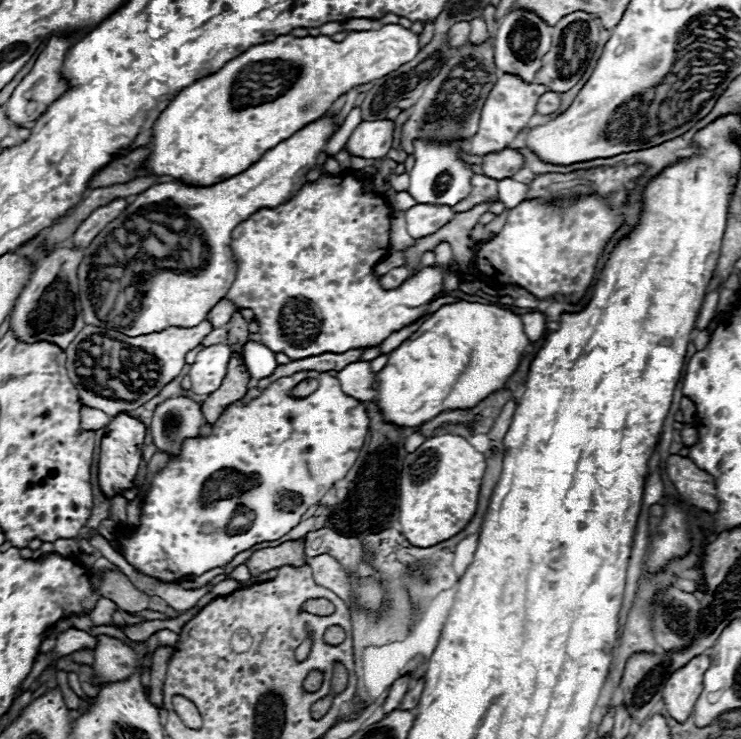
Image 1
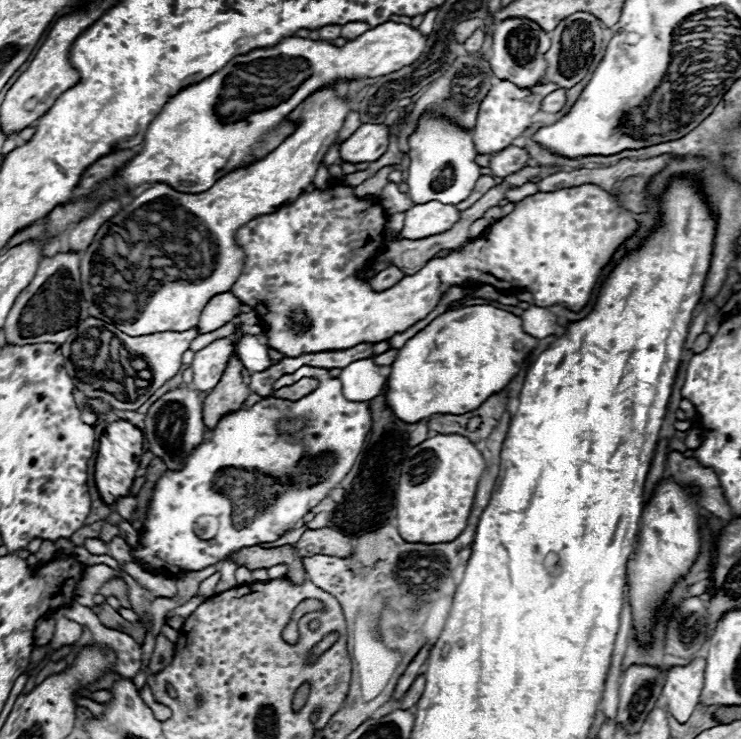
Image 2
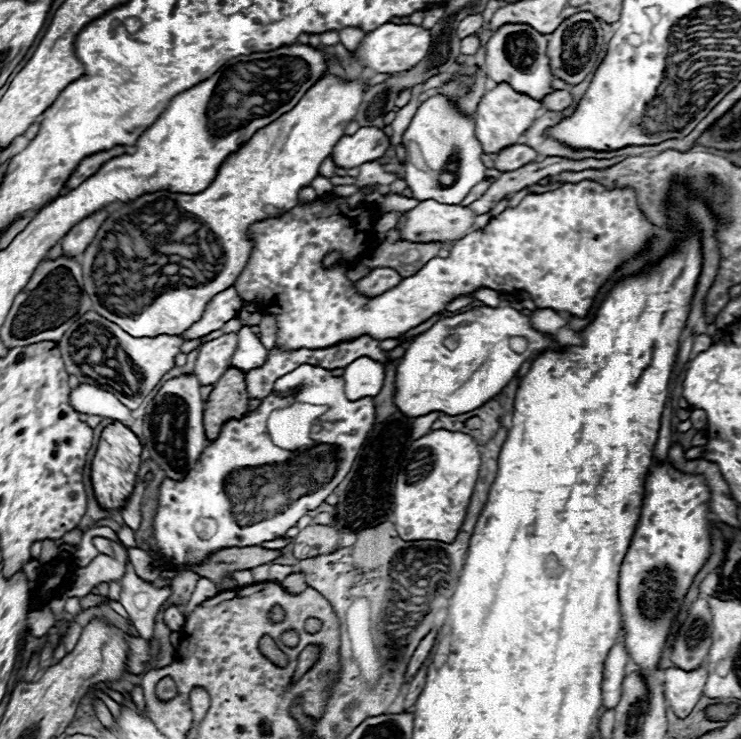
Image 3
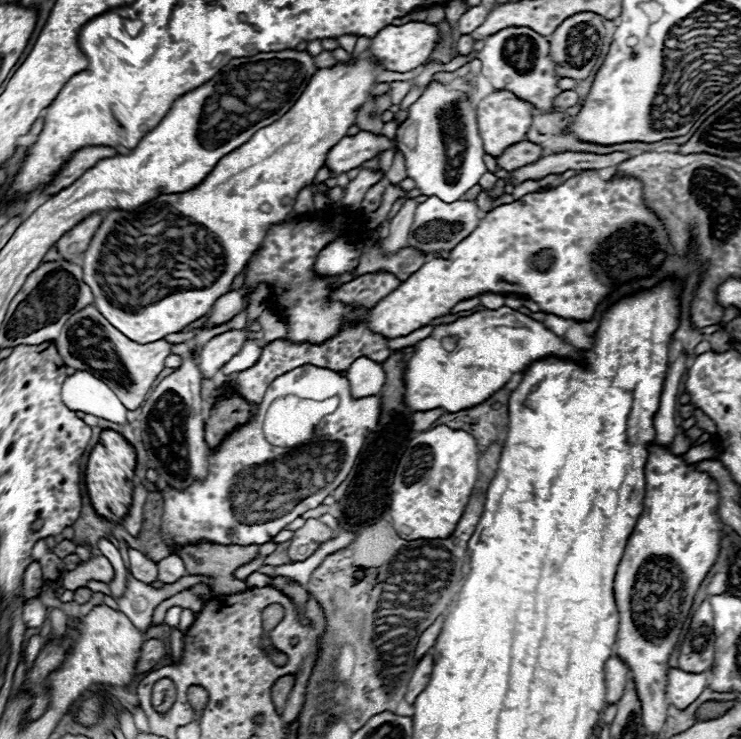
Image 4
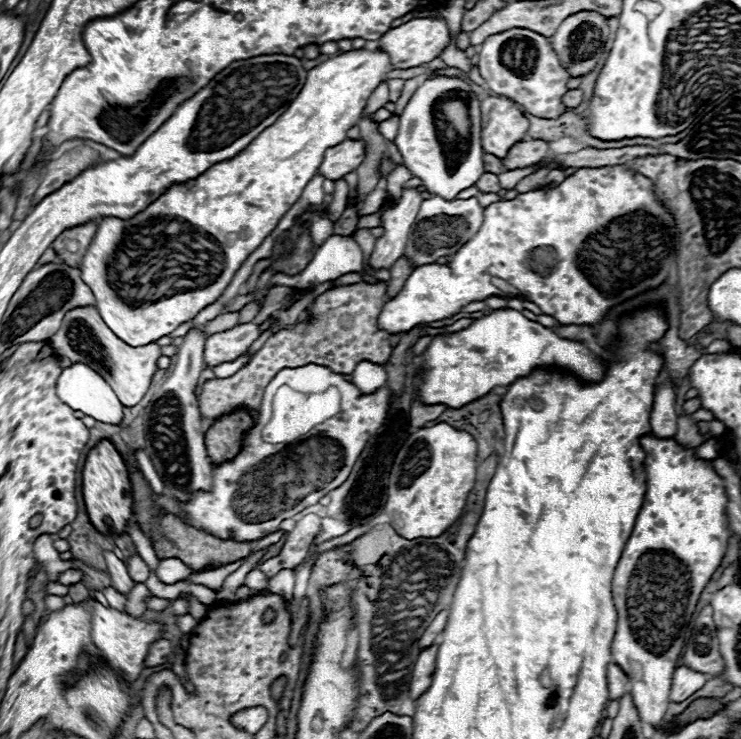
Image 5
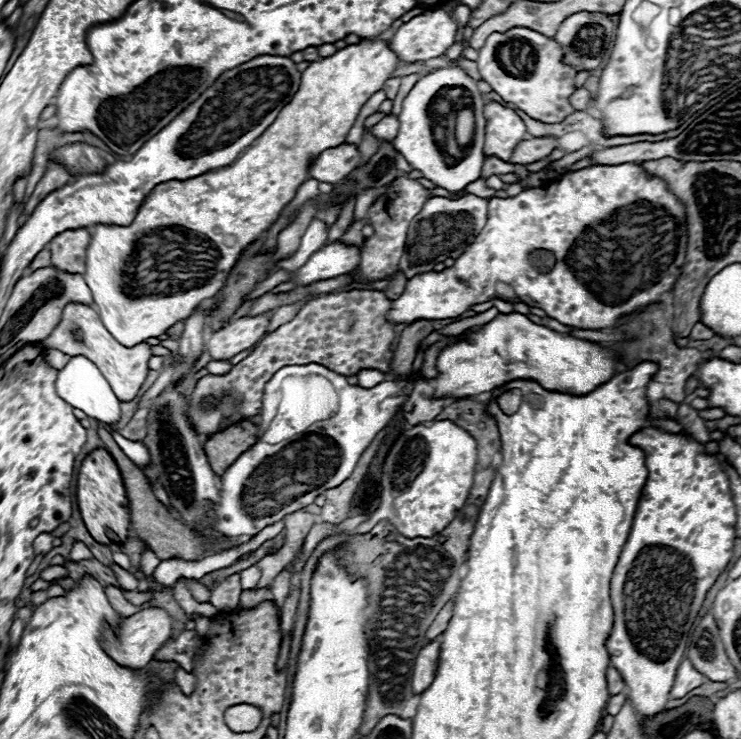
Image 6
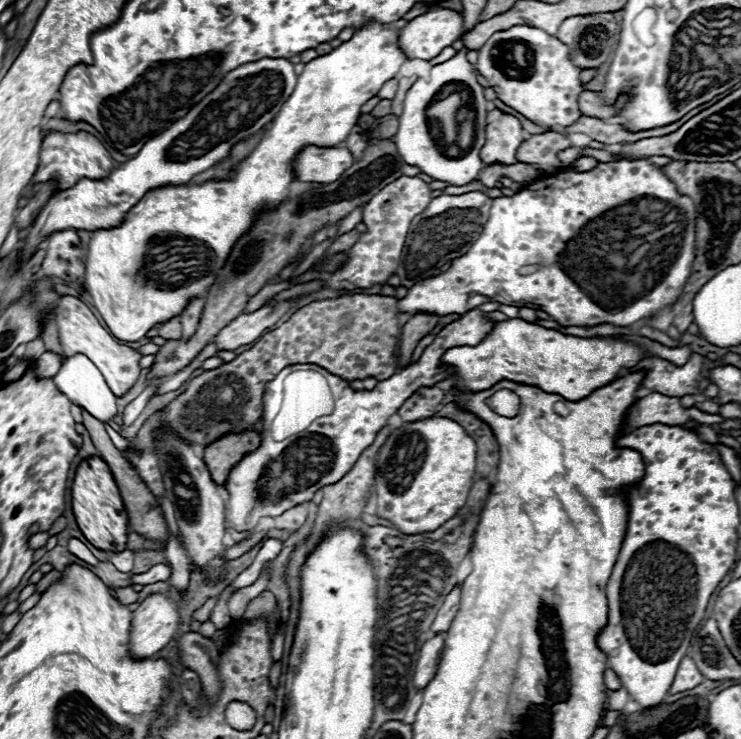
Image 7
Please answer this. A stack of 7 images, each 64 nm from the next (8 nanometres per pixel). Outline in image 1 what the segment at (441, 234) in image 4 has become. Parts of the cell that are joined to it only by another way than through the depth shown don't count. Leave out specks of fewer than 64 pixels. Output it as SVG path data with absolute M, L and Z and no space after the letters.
M416 204L406 210L406 230L412 238L424 238L446 226L454 218L454 210L438 204Z

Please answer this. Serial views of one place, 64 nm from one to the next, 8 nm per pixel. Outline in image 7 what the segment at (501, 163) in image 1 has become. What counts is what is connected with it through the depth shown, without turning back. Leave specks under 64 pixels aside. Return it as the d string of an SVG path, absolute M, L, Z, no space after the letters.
M544 132L544 134L534 134L528 140L524 140L516 152L518 162L526 164L536 164L544 172L556 172L560 168L558 152L570 148L570 140L566 134L560 132Z

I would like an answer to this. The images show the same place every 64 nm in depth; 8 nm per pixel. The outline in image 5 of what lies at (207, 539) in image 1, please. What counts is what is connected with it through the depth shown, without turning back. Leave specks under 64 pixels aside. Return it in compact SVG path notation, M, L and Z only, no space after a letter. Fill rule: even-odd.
M306 364L298 368L284 368L274 376L274 380L268 382L260 406L260 416L246 436L240 454L234 460L212 468L212 492L198 492L190 504L182 506L188 524L216 538L236 542L260 540L266 534L276 532L282 520L292 518L312 504L318 504L322 496L346 482L360 452L382 428L388 416L390 400L392 392L386 386L374 390L372 394L360 394L358 388L344 380L342 374L336 374L326 366ZM294 378L312 378L314 388L326 388L334 384L342 396L340 412L334 418L318 424L312 430L312 436L306 440L296 444L266 444L262 440L262 428L268 422L268 412L272 412L270 406L274 394L282 384L290 384L294 388Z

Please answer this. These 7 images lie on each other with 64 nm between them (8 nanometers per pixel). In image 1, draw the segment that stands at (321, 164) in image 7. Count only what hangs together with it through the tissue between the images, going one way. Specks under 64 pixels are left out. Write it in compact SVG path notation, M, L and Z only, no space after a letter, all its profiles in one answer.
M390 120L360 122L346 142L348 154L366 160L384 158L392 148L392 128L394 122Z

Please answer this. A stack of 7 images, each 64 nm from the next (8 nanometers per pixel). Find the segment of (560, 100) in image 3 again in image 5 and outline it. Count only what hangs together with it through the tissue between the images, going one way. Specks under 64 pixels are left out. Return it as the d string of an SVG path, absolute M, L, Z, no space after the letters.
M568 90L566 94L564 94L564 104L568 106L568 108L578 108L580 104L582 104L582 100L584 100L584 92L582 90Z

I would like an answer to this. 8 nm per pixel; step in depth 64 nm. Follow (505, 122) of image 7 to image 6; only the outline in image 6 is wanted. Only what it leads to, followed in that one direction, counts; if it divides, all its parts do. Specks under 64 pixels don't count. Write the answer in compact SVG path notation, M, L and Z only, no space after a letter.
M496 102L484 106L486 116L486 142L484 156L496 156L504 162L510 162L510 156L518 142L526 136L526 126L520 116Z

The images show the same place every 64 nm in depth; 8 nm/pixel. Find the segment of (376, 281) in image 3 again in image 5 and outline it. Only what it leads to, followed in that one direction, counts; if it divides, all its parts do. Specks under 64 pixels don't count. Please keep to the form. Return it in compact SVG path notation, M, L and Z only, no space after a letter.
M358 282L352 286L342 286L320 294L314 304L310 304L312 320L302 324L294 324L278 330L274 336L266 340L266 344L250 358L246 366L242 366L230 378L206 380L198 394L198 410L202 420L220 420L226 412L236 408L258 410L262 402L262 392L266 384L282 370L296 368L304 364L322 364L338 374L352 374L358 362L372 362L384 366L392 354L392 334L378 328L378 316L386 304L386 282L366 284Z

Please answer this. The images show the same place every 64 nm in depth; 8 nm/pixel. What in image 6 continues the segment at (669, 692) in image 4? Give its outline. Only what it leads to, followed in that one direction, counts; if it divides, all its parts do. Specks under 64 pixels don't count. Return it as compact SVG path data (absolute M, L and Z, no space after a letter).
M682 660L682 664L678 666L678 672L676 672L676 678L674 678L674 686L670 690L670 698L682 698L686 696L690 690L698 688L700 684L706 682L706 676L702 676L692 664L690 660Z

